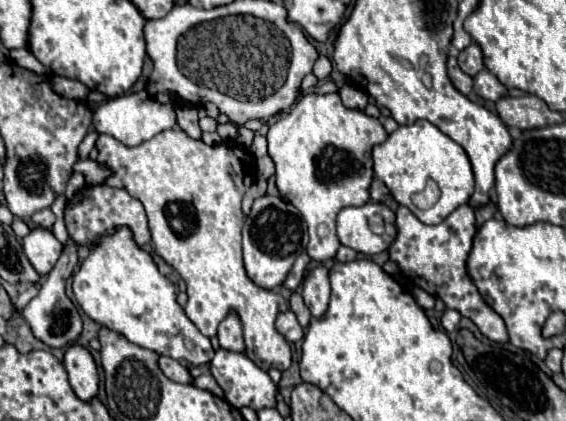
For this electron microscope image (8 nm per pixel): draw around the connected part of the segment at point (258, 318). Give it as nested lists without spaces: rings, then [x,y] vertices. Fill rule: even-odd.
[[[174,128],[164,130],[164,132],[156,134],[152,140],[146,140],[134,148],[124,146],[122,142],[118,142],[116,138],[112,138],[108,134],[100,134],[96,148],[100,152],[98,162],[112,168],[112,176],[106,180],[106,184],[114,186],[114,188],[124,188],[130,196],[138,198],[144,204],[150,232],[152,232],[152,244],[154,244],[156,252],[184,278],[184,282],[188,286],[188,302],[186,302],[184,310],[186,310],[186,316],[196,324],[196,328],[204,336],[212,338],[216,334],[216,328],[222,322],[222,318],[226,318],[226,314],[234,312],[242,320],[248,358],[252,362],[256,362],[262,370],[270,370],[270,368],[286,370],[292,362],[290,346],[284,340],[284,336],[274,328],[274,320],[276,320],[278,312],[288,310],[288,302],[280,294],[274,294],[270,290],[256,286],[246,276],[244,262],[242,262],[240,232],[242,232],[242,224],[244,224],[244,214],[242,214],[240,202],[242,202],[244,192],[253,182],[256,164],[252,154],[235,143],[222,142],[208,146],[202,140],[194,140],[194,138],[186,136],[186,132],[174,130]],[[170,202],[186,202],[186,204],[194,206],[194,212],[196,212],[194,228],[190,228],[188,236],[184,236],[184,238],[172,230],[170,220],[166,216],[166,206]]]

